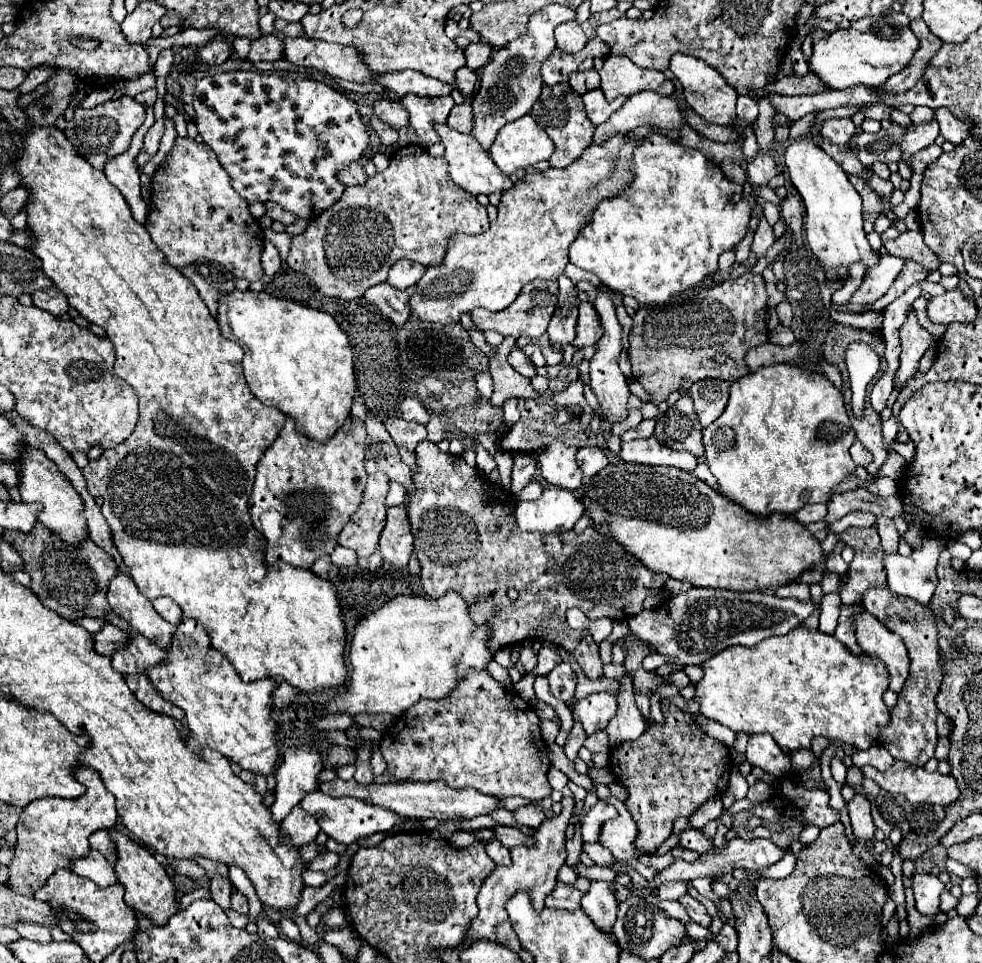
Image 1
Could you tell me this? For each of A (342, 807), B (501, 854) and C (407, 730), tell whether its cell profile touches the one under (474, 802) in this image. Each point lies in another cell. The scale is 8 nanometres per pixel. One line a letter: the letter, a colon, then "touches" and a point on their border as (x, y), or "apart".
A: touches (362, 801)
B: apart
C: touches (450, 786)

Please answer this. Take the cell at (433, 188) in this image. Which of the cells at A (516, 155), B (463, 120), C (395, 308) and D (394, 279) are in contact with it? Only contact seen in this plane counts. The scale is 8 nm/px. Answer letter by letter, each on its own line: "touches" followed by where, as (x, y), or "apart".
A: apart
B: apart
C: touches (371, 286)
D: touches (405, 259)

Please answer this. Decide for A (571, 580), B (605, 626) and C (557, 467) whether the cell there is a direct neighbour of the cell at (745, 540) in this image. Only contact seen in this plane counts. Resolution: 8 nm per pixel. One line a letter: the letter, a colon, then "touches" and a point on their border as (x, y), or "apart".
A: touches (629, 551)
B: apart
C: touches (580, 485)

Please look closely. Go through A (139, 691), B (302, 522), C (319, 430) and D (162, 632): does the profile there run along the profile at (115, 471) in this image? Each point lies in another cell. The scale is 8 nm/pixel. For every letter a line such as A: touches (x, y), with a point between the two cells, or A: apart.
A: apart
B: touches (250, 515)
C: touches (242, 369)
D: touches (137, 588)

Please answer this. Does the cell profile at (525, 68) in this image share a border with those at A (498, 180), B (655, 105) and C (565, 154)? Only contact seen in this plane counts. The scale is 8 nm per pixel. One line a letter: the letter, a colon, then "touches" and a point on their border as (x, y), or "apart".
A: touches (479, 143)
B: apart
C: touches (536, 99)

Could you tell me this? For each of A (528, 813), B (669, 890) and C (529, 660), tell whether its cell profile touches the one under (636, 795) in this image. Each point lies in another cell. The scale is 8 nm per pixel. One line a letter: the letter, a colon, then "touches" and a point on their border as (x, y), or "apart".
A: apart
B: apart
C: apart

